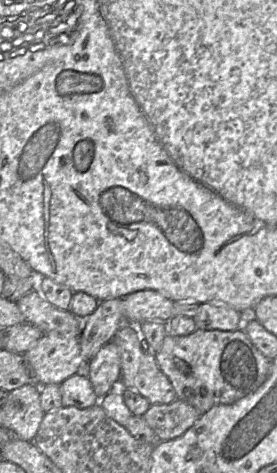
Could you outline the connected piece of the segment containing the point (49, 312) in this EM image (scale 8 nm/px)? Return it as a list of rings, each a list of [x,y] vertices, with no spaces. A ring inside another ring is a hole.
[[[31,291],[16,302],[24,317],[44,333],[57,331],[62,335],[80,336],[83,320],[70,310],[61,310],[47,301],[40,292]]]

